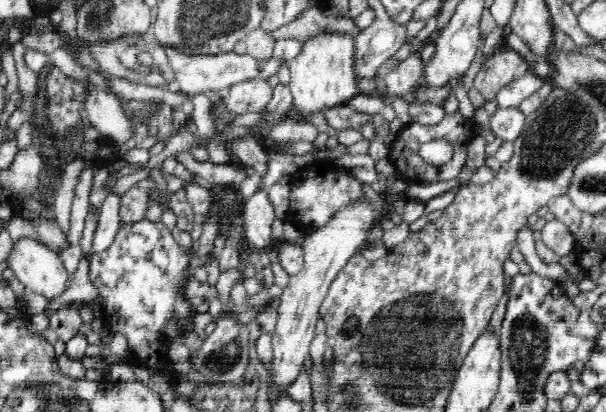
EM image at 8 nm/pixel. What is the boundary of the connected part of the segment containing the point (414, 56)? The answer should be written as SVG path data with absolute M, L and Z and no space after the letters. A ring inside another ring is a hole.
M422 50L410 52L406 61L400 64L395 72L390 71L385 77L385 87L388 96L409 97L410 90L414 88L422 77L423 63L421 59Z

